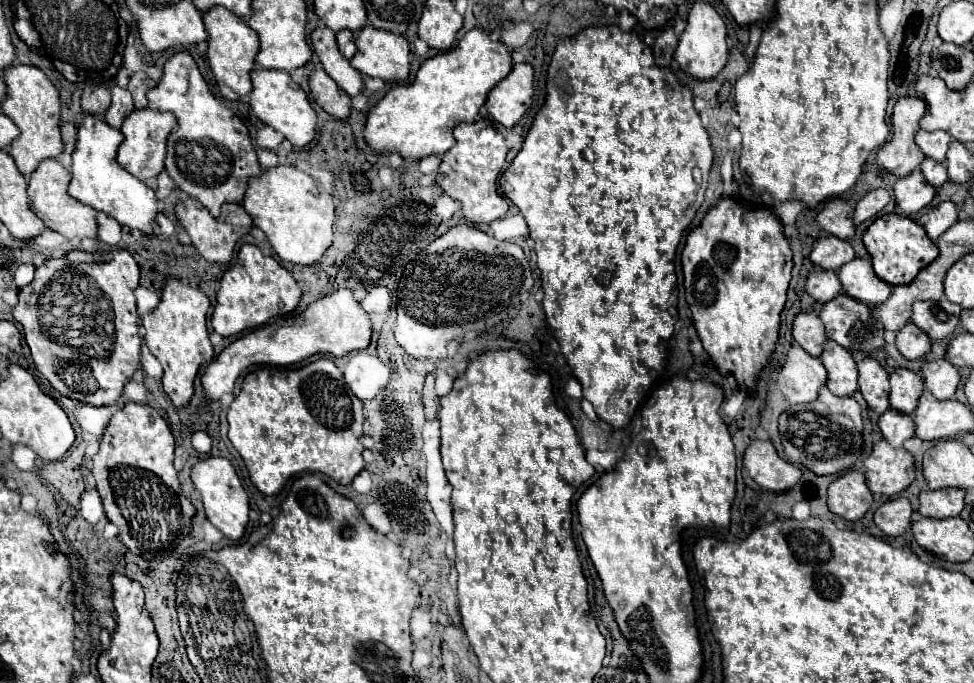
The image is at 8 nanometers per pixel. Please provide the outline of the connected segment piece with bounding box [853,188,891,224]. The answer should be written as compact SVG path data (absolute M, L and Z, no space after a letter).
M883 188L871 190L869 194L865 194L865 196L857 202L855 214L853 214L853 222L855 222L855 224L861 224L861 222L869 220L871 216L879 214L879 212L887 206L889 200L891 200L891 196L889 196L887 190L883 190Z

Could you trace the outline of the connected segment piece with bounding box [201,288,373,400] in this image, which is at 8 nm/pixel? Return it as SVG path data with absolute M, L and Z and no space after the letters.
M339 288L333 294L313 302L305 312L297 316L275 320L269 326L261 326L237 338L207 366L201 382L205 394L211 400L219 400L223 394L231 394L235 380L249 366L291 366L313 354L331 354L335 358L341 358L353 350L367 348L371 332L371 316L359 306L353 296L353 290Z

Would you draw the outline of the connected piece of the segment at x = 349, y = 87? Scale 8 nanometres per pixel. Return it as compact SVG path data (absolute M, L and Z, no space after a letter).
M317 28L311 34L313 52L319 56L325 72L343 88L351 98L363 92L363 76L357 72L349 60L339 52L335 34L329 28Z

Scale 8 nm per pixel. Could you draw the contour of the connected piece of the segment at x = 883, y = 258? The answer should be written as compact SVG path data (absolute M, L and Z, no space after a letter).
M899 214L879 216L867 228L867 232L863 236L863 242L867 246L867 252L871 254L875 274L881 280L885 280L885 282L889 282L893 286L911 284L915 280L915 276L939 256L939 248L931 242L931 238L923 230L923 226L913 222L907 216L899 216Z

